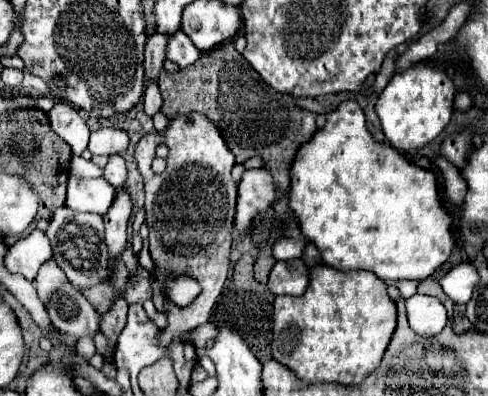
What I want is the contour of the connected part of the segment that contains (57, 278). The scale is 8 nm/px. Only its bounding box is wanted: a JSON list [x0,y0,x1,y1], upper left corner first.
[35,261,67,303]

